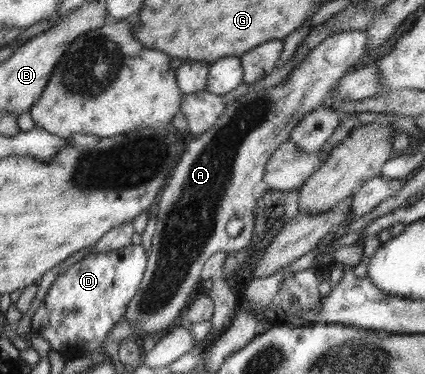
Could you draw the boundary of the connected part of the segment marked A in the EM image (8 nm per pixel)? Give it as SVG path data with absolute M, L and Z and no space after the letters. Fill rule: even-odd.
M359 31L337 32L323 39L294 67L288 77L275 87L267 89L255 89L243 93L240 98L228 103L224 113L219 119L197 139L187 143L185 151L180 153L177 165L167 178L167 185L161 193L158 193L157 227L152 238L151 248L147 250L146 270L139 286L138 293L129 302L125 315L118 321L121 325L124 321L139 323L134 336L141 338L165 329L172 323L182 320L185 309L195 296L197 281L201 279L204 263L217 252L239 251L247 247L253 237L255 224L255 211L258 195L256 188L262 184L264 168L270 155L285 141L291 139L293 128L310 111L322 106L332 96L338 82L347 72L354 69L365 60L367 36ZM229 221L241 221L241 231L231 237L227 231Z

